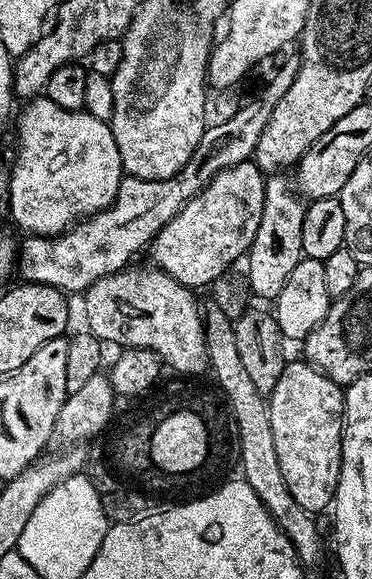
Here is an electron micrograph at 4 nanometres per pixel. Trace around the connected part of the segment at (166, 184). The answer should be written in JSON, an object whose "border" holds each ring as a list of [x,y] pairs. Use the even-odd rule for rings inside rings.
{"border":[[[293,53],[289,59],[281,61],[280,68],[269,77],[268,84],[261,89],[260,96],[253,103],[238,108],[229,119],[224,119],[221,123],[214,124],[213,127],[212,124],[205,126],[190,161],[186,161],[186,165],[178,173],[174,173],[174,177],[169,179],[139,179],[129,175],[121,178],[117,185],[117,195],[108,208],[74,223],[68,230],[60,232],[59,235],[51,237],[28,235],[25,238],[25,243],[21,242],[18,247],[18,275],[19,271],[21,275],[19,278],[26,283],[41,283],[57,287],[65,293],[73,293],[72,291],[83,293],[88,290],[90,285],[94,285],[94,281],[125,270],[135,260],[132,258],[143,247],[145,250],[151,244],[152,238],[160,232],[162,225],[166,225],[166,221],[170,221],[170,217],[174,217],[180,212],[182,205],[186,205],[186,201],[190,201],[199,191],[204,189],[219,171],[224,171],[227,167],[233,167],[239,163],[247,163],[255,156],[258,137],[262,137],[262,129],[266,129],[266,121],[270,121],[270,113],[274,113],[278,101],[282,101],[282,96],[289,91],[290,85],[294,85],[294,77],[298,77],[299,68],[299,54]]]}

